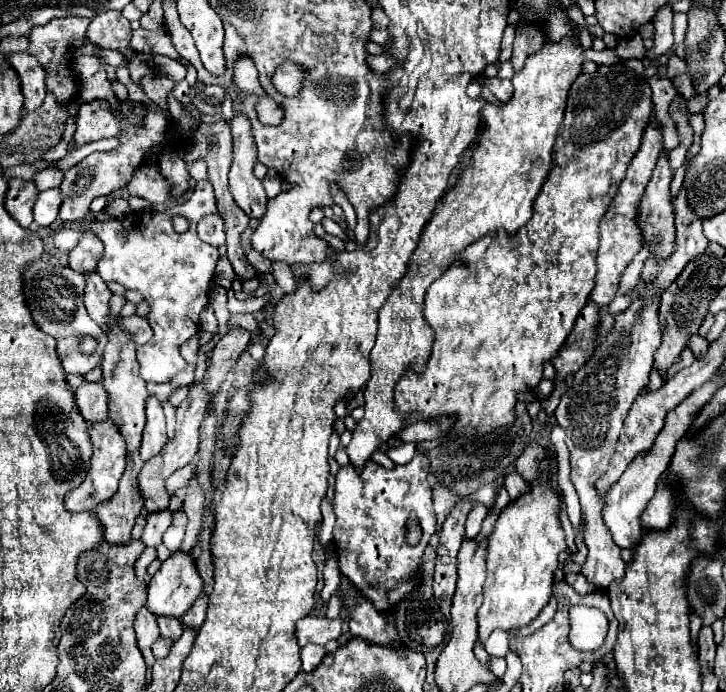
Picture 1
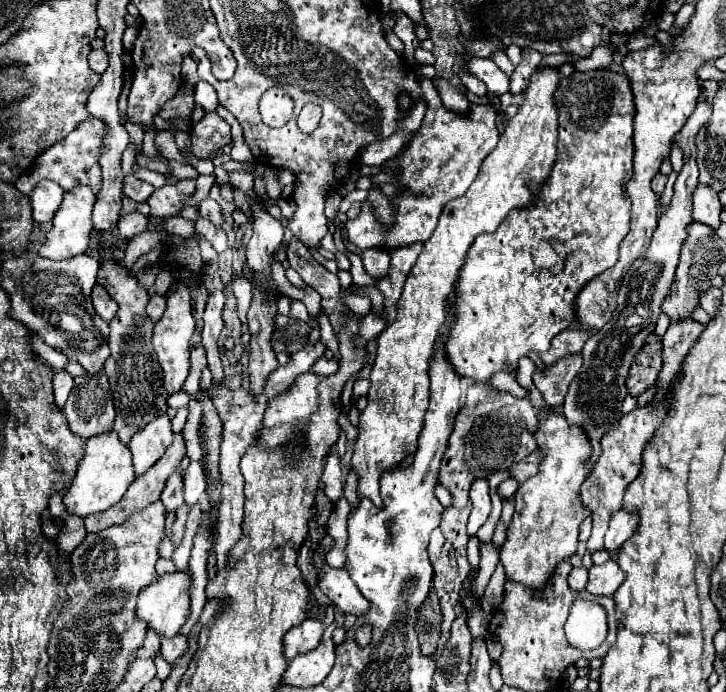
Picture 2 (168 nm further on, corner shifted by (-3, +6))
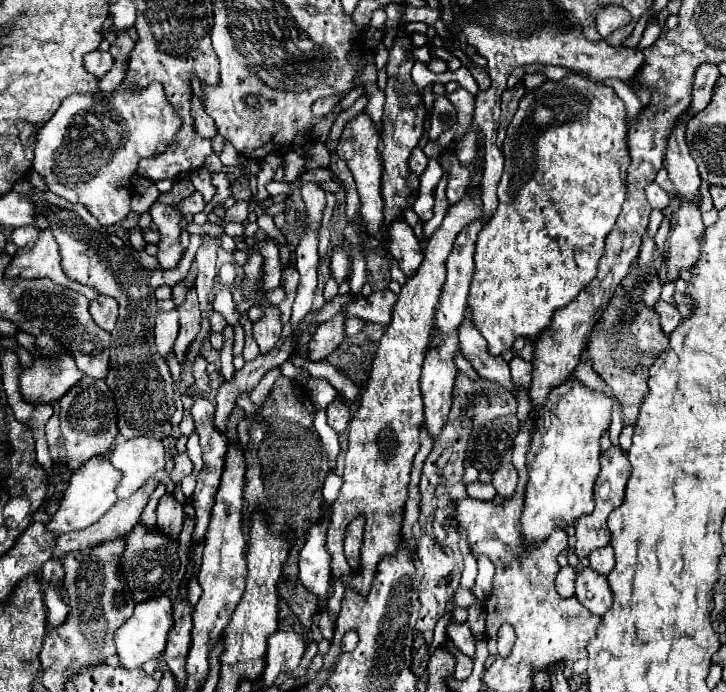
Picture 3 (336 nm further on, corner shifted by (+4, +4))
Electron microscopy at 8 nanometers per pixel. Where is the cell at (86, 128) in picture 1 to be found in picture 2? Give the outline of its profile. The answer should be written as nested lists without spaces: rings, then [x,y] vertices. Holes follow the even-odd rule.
[[[159,131],[154,142],[156,148],[161,151],[160,154],[164,157],[182,164],[189,164],[186,159],[182,158],[170,131]]]

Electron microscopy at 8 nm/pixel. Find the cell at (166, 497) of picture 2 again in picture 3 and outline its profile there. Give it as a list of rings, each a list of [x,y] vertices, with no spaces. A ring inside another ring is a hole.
[[[181,452],[181,454],[175,456],[175,470],[173,470],[173,474],[171,474],[171,480],[173,480],[175,484],[181,484],[181,480],[183,480],[187,474],[191,474],[191,470],[193,470],[193,462],[189,460],[189,456],[187,456],[185,452]]]

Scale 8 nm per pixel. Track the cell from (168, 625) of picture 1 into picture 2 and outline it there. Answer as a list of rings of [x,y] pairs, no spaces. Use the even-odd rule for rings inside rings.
[[[178,634],[176,638],[162,638],[162,650],[160,650],[160,654],[168,660],[168,664],[172,666],[174,664],[174,660],[176,658],[180,658],[184,652],[186,652],[186,648],[188,648],[188,644],[186,644],[188,640],[186,640],[186,636],[182,636],[182,634]]]

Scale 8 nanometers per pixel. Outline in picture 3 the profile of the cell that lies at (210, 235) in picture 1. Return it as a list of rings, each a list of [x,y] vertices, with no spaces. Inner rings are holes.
[[[195,192],[193,196],[189,198],[183,198],[179,204],[175,204],[175,208],[181,212],[181,216],[187,216],[187,214],[197,214],[197,212],[203,212],[205,208],[205,202],[203,202],[203,196],[199,192]]]

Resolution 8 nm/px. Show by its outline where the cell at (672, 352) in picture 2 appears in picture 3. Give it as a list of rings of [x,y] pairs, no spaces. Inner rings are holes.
[[[659,298],[657,304],[655,304],[655,312],[657,312],[659,318],[661,318],[661,328],[663,328],[665,334],[671,334],[673,328],[683,320],[681,314],[677,312],[677,308],[675,308],[673,304],[669,304],[669,302],[663,302],[661,298]]]

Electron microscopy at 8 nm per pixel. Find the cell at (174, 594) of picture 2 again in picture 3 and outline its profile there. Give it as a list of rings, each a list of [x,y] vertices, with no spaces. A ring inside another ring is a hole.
[[[161,596],[161,598],[151,598],[149,602],[141,602],[135,606],[135,612],[133,616],[117,628],[115,632],[115,648],[117,648],[117,658],[119,658],[119,664],[125,668],[125,670],[135,670],[135,668],[141,668],[145,662],[149,660],[155,660],[163,654],[165,650],[165,642],[167,642],[167,636],[169,636],[169,630],[173,626],[173,602],[169,596]]]

